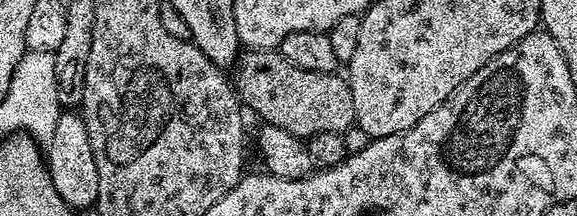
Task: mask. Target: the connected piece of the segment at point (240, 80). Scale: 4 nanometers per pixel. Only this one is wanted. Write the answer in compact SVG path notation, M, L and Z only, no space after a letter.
M273 49L246 50L236 60L236 67L237 76L231 79L236 98L257 111L262 124L287 129L302 141L319 133L344 133L354 126L353 98L348 82L342 76L340 79L340 74L299 69Z

